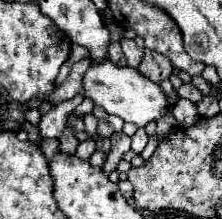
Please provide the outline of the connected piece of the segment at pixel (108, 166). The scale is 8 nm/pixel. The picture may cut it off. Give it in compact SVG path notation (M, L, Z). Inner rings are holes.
M114 133L112 137L110 137L110 141L112 141L112 149L110 149L110 155L108 155L108 159L106 159L106 163L104 163L104 171L106 173L110 173L110 171L114 171L116 169L116 165L120 163L120 159L122 159L122 155L126 153L126 151L130 151L130 137L128 135L124 135L124 133Z

